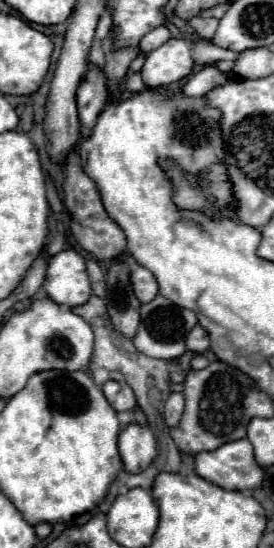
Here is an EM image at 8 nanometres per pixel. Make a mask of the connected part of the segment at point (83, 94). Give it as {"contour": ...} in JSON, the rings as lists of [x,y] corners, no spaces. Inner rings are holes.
{"contour":[[[89,70],[77,88],[77,114],[79,114],[79,134],[87,138],[97,122],[97,116],[107,104],[107,80],[103,70]]]}

